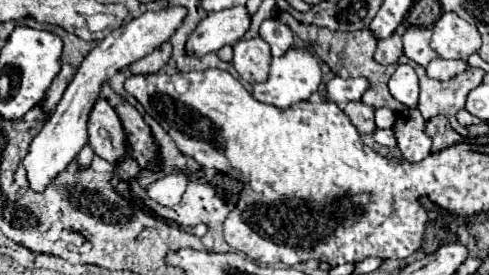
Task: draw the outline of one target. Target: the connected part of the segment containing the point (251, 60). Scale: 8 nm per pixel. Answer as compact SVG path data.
M248 39L248 41L238 41L234 45L234 59L232 65L238 71L238 75L248 81L250 85L254 83L264 83L268 79L270 71L270 47L264 39Z

